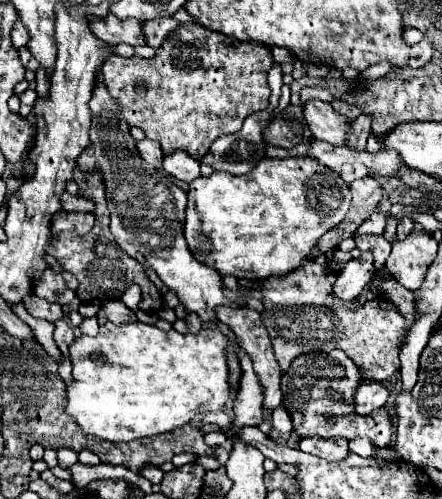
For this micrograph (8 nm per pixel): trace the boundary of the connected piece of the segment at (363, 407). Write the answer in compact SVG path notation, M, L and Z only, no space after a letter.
M367 382L361 384L355 392L355 414L371 414L373 410L381 408L389 398L389 392L379 382Z

